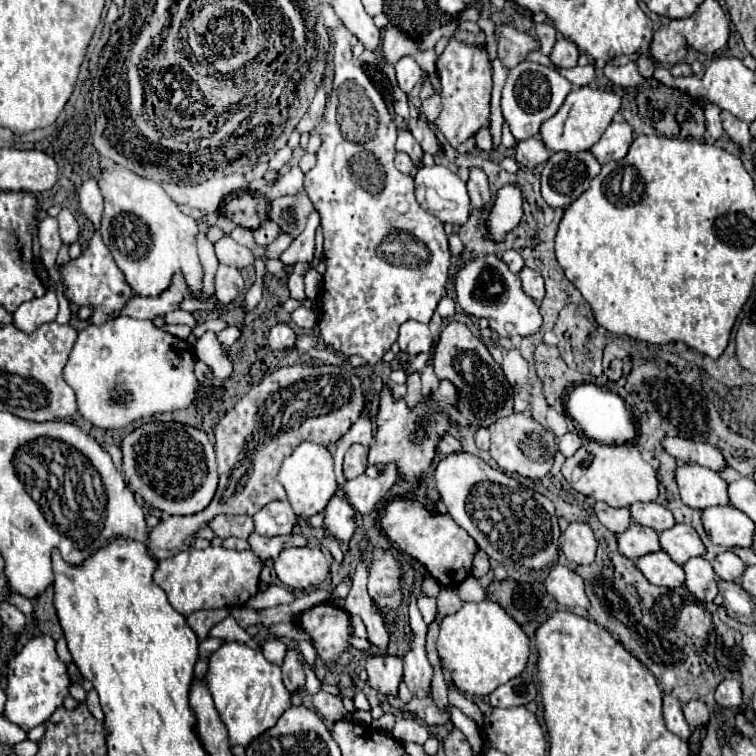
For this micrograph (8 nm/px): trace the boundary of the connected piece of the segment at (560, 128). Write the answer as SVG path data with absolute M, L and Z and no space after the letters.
M590 86L574 88L568 98L564 100L562 108L542 124L540 136L550 152L580 152L590 150L596 140L600 140L602 132L612 122L614 114L620 110L620 96L610 90L596 90Z

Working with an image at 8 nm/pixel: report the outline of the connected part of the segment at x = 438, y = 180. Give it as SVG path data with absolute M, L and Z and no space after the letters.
M434 164L418 170L416 200L444 224L464 226L470 216L470 196L466 182L450 168Z

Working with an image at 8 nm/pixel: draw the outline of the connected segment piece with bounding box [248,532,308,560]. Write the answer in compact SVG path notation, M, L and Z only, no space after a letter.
M254 532L248 538L248 544L250 544L250 550L256 556L260 556L262 560L268 560L268 558L274 560L286 548L308 546L308 538L302 536L302 534L286 534L286 536L276 536L276 538L264 538L264 536Z

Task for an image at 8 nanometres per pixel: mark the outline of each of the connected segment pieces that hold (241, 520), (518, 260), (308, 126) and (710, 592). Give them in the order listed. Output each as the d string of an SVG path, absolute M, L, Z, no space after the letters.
M216 516L210 522L212 532L218 538L228 538L228 536L236 536L236 538L248 538L254 532L254 522L250 516Z
M516 250L504 252L504 254L502 254L502 260L508 264L508 268L510 268L514 274L518 274L518 272L524 268L524 258L522 258Z
M320 84L320 86L316 88L316 96L314 96L308 112L304 114L304 118L302 118L300 124L298 124L298 130L300 130L300 132L310 132L310 130L314 130L314 128L320 124L320 120L322 120L324 106L326 106L326 92L324 92L324 86Z
M692 558L684 566L686 574L686 588L700 600L700 602L712 602L718 594L716 588L716 576L712 570L712 564L704 558Z

